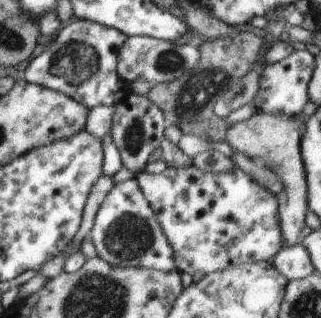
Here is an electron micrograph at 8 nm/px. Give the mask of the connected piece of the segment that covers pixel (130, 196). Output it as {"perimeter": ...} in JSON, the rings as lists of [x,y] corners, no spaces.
{"perimeter":[[[135,178],[114,184],[97,211],[90,232],[98,256],[109,264],[118,267],[141,266],[165,272],[177,269],[172,246]]]}

